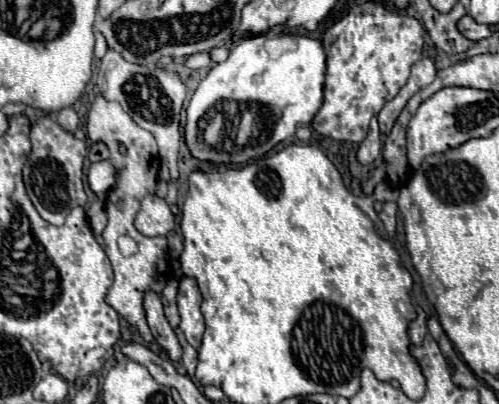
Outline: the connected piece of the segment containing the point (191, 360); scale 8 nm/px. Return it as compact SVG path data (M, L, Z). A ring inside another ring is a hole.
M177 328L177 338L179 338L181 346L183 346L183 366L185 366L187 374L193 378L195 376L195 366L197 366L197 350L187 344L187 340L185 340L185 336L183 336L183 332L179 328Z

